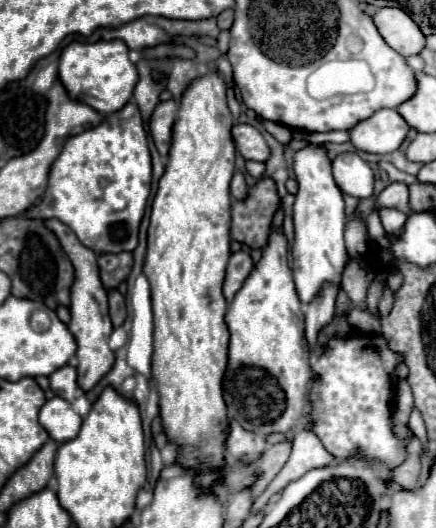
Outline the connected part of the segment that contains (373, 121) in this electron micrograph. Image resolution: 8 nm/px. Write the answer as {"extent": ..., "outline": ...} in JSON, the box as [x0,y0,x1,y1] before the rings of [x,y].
{"extent":[349,109,409,153],"outline":[[[381,109],[373,117],[357,123],[349,133],[351,143],[361,151],[391,153],[405,141],[409,125],[397,109]]]}

